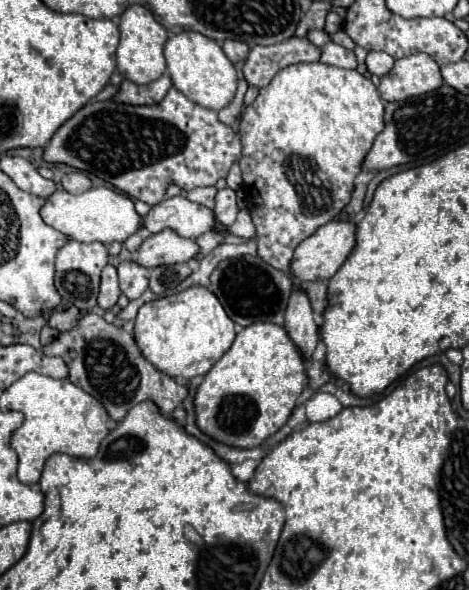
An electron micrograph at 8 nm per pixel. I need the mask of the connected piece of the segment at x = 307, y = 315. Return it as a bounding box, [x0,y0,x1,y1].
[284,280,318,358]

